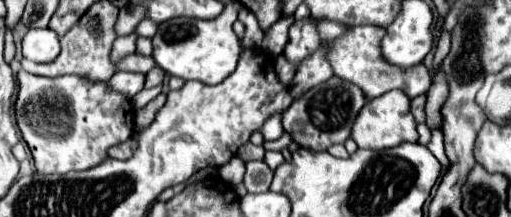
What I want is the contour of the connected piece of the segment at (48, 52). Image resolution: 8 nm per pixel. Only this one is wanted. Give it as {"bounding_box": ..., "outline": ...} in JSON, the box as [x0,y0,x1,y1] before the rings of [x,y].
{"bounding_box":[22,29,60,63],"outline":[[[30,29],[22,39],[24,59],[36,63],[52,63],[60,53],[60,39],[50,29]]]}

